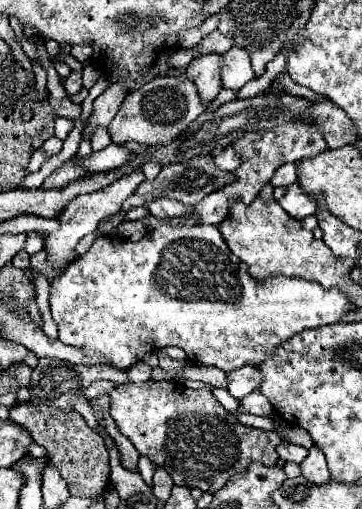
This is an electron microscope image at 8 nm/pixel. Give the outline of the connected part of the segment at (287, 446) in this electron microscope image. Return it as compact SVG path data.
M281 442L281 444L277 446L277 454L279 454L279 458L281 458L283 462L297 462L297 464L301 464L301 462L307 458L309 450L303 448L303 446L291 444L291 442Z

